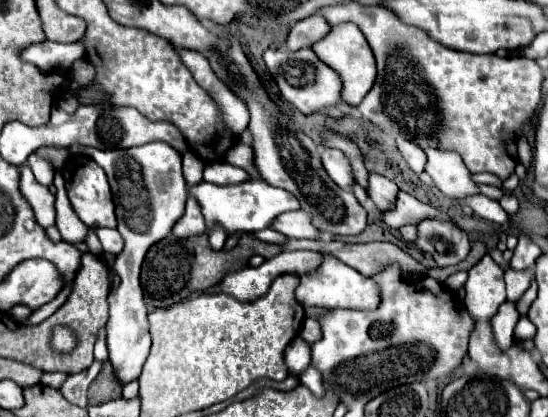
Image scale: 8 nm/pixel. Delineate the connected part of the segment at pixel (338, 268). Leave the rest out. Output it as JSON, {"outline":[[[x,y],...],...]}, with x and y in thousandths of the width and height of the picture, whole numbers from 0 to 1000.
{"outline":[[[588,604],[584,657],[577,657],[577,667],[547,667],[540,715],[547,729],[573,729],[588,739],[642,739],[642,743],[679,743],[690,734],[693,719],[690,691],[675,667],[642,647],[639,638],[631,638],[599,604]]]}

